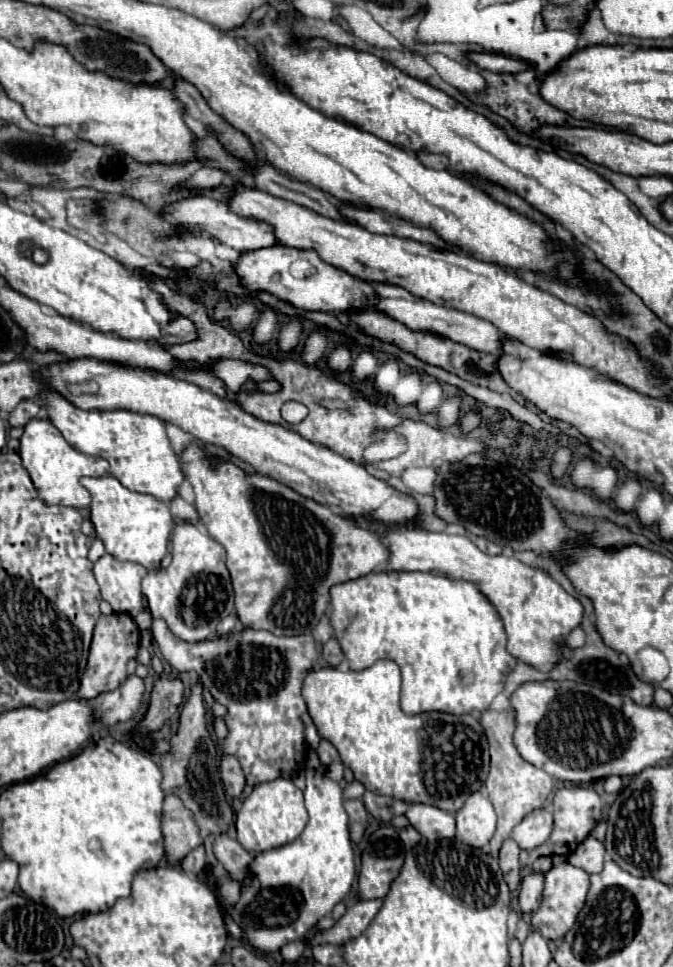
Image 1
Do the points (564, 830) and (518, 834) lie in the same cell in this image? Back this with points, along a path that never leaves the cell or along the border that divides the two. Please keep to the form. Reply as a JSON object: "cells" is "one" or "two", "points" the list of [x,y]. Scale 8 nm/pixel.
{"cells":"two","points":[[522,850],[533,850],[537,847],[540,847],[543,843],[546,843],[549,840],[551,833],[553,832],[554,821]]}

